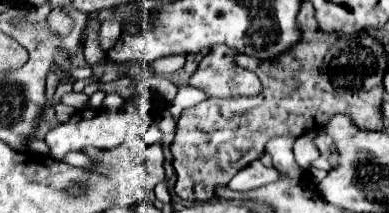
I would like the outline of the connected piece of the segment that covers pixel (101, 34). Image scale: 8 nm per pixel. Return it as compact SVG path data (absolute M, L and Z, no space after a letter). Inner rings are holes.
M103 22L101 24L101 28L97 32L97 42L103 52L107 52L113 46L113 36L119 36L119 28L121 28L119 22Z

